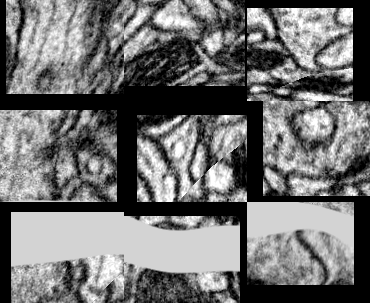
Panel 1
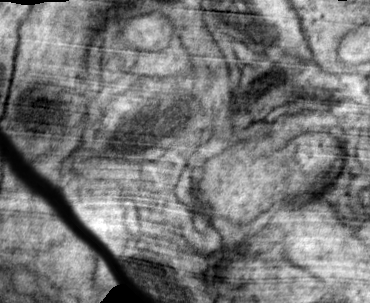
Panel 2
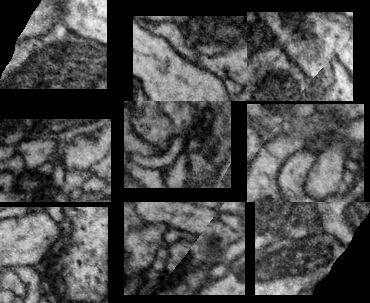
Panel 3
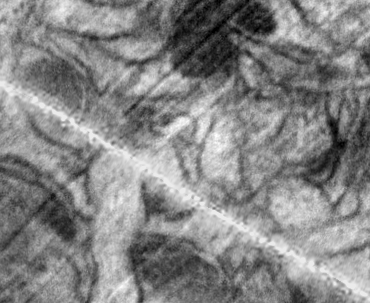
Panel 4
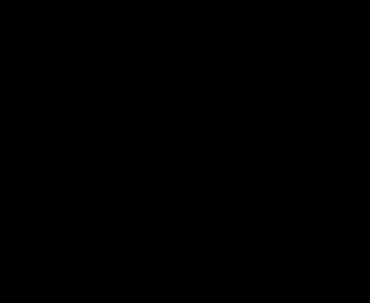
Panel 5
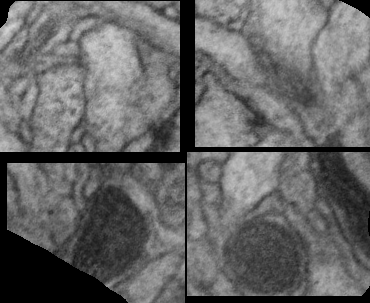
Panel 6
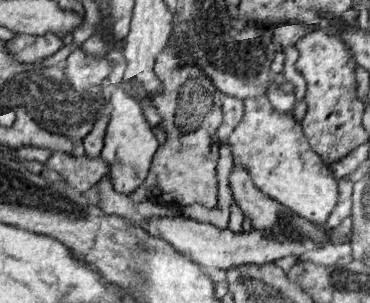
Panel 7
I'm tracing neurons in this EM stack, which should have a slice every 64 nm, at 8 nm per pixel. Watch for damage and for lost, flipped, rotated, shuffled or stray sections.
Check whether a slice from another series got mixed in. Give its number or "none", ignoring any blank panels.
none

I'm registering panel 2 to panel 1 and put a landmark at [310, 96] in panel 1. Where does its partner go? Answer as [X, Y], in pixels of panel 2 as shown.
[305, 122]

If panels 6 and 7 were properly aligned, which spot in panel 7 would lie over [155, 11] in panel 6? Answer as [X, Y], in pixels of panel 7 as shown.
[299, 254]

